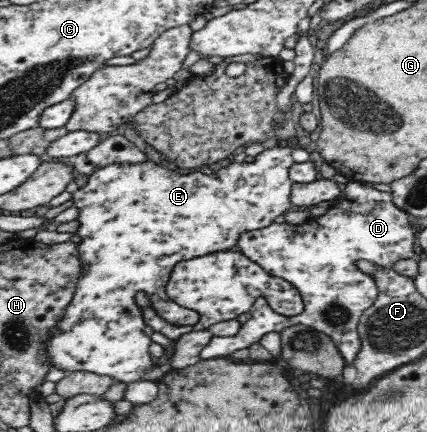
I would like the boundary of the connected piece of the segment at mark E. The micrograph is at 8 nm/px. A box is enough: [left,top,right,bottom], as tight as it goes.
[47,142,295,383]

